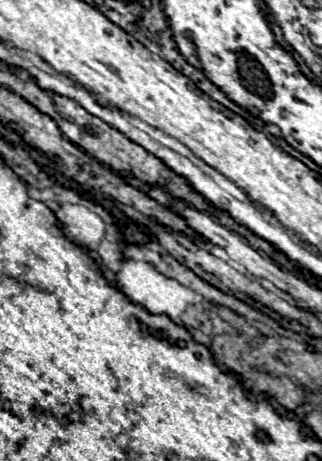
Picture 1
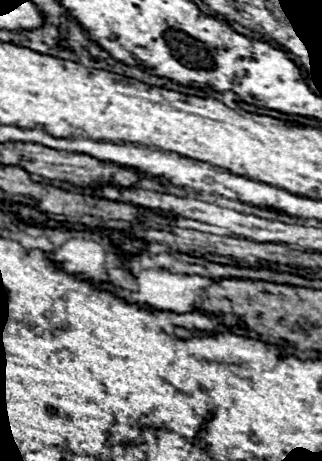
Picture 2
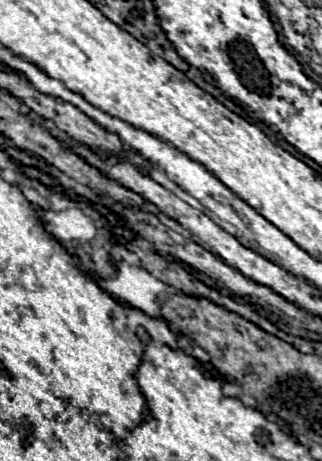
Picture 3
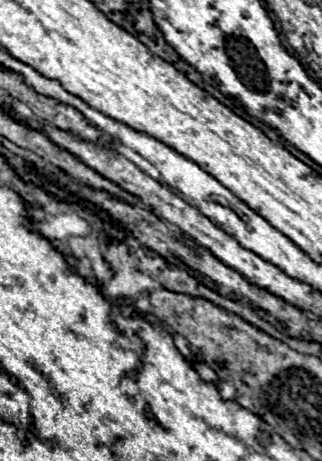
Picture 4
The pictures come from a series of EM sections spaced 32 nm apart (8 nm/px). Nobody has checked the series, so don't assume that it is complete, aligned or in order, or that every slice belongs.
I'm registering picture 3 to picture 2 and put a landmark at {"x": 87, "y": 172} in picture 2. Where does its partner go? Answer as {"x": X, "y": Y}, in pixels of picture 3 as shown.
{"x": 113, "y": 149}

